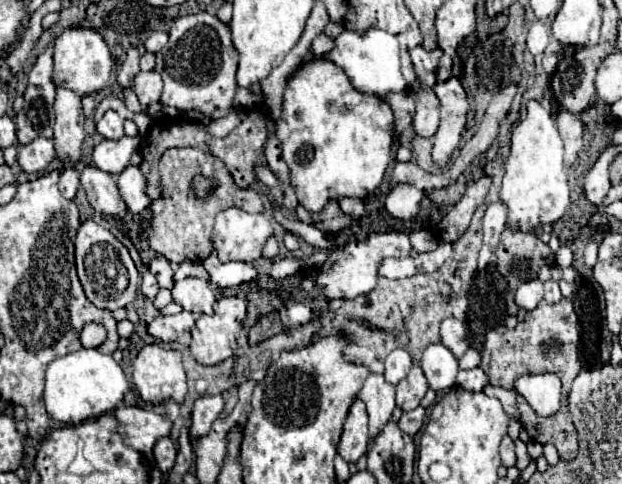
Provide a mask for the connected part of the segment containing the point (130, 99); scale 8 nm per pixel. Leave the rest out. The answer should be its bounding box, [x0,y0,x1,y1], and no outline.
[122,87,146,113]

